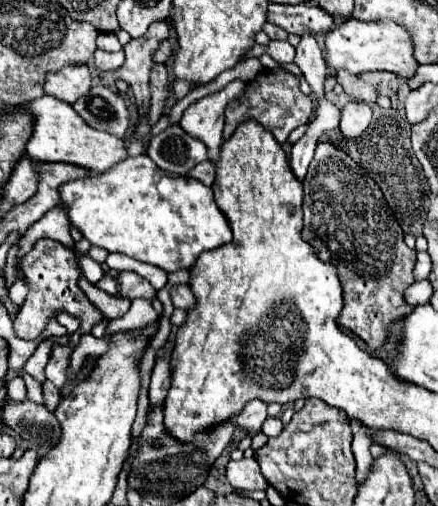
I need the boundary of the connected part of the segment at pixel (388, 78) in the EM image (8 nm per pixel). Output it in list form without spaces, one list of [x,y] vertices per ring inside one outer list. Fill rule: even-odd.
[[[338,71],[336,81],[344,87],[344,93],[348,97],[364,103],[374,103],[380,95],[394,97],[400,85],[400,77],[388,71],[362,73],[362,75],[350,75],[346,71]]]

